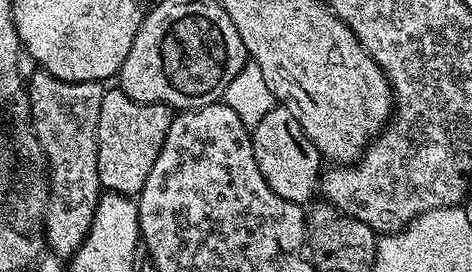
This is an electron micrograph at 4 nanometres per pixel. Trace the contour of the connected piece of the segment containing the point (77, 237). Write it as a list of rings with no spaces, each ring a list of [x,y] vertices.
[[[40,68],[34,71],[27,78],[29,103],[35,136],[44,153],[51,183],[49,206],[45,209],[45,241],[52,253],[72,256],[91,228],[97,199],[103,193],[97,159],[97,125],[106,87],[100,82],[59,80]]]

